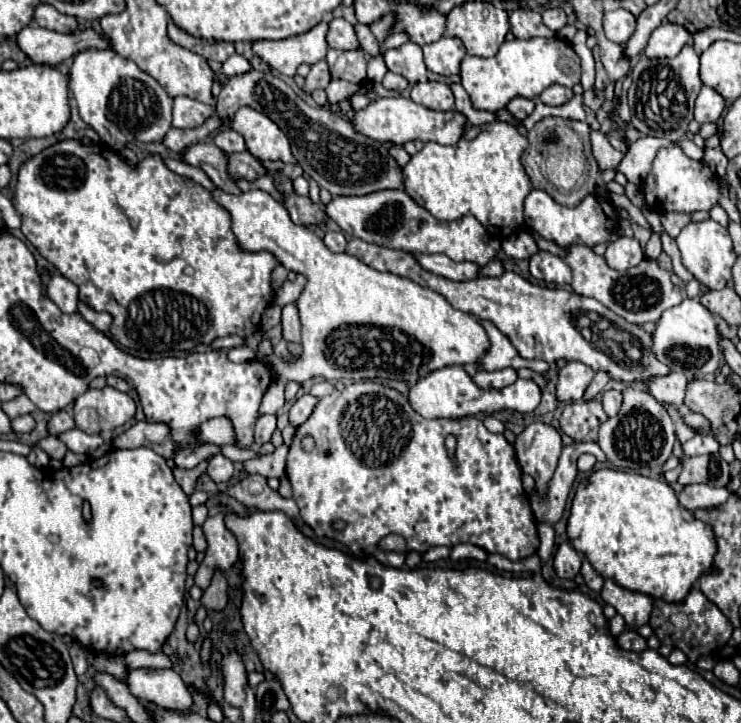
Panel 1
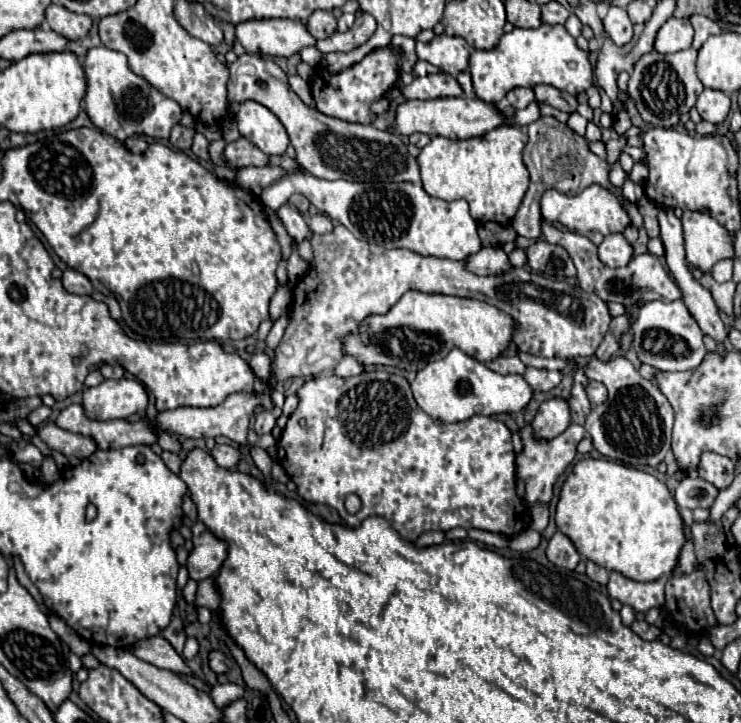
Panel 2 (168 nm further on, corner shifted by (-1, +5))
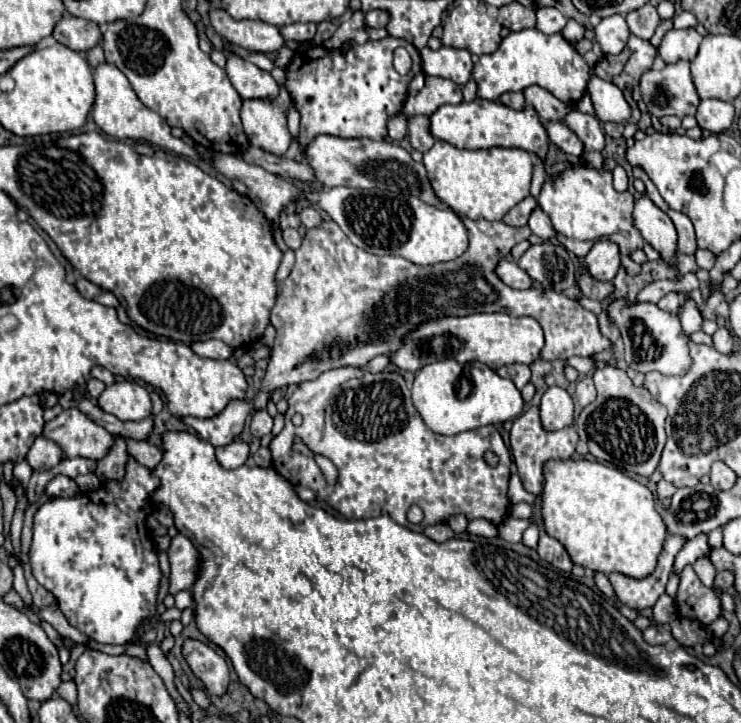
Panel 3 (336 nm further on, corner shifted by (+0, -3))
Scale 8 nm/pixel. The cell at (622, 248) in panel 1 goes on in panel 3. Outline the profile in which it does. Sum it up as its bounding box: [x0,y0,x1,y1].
[585,240,621,282]

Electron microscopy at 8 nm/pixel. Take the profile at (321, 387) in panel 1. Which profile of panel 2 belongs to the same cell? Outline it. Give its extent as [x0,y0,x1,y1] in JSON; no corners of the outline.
[332,356,364,378]

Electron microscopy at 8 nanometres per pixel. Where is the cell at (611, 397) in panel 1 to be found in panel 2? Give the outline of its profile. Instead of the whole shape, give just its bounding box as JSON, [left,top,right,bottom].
[586,382,608,406]

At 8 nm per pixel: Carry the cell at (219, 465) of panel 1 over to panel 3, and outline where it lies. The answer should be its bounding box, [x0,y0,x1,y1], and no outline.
[215,440,249,468]

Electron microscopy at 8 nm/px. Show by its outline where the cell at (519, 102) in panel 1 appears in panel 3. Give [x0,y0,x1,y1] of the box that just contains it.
[499,92,525,108]

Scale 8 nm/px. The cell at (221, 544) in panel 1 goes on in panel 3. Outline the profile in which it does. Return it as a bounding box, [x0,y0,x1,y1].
[167,534,199,594]

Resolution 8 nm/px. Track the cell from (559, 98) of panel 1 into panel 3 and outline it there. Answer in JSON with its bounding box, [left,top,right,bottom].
[523,86,569,122]

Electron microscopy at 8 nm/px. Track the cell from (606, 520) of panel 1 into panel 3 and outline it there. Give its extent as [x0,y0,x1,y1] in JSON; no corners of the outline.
[541,458,667,578]

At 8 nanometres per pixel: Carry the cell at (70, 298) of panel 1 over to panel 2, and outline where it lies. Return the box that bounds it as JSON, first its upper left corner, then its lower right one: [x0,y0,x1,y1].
[62,268,94,294]

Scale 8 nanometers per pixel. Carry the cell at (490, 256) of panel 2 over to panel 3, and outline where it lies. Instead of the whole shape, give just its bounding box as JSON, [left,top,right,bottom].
[497,260,533,290]

